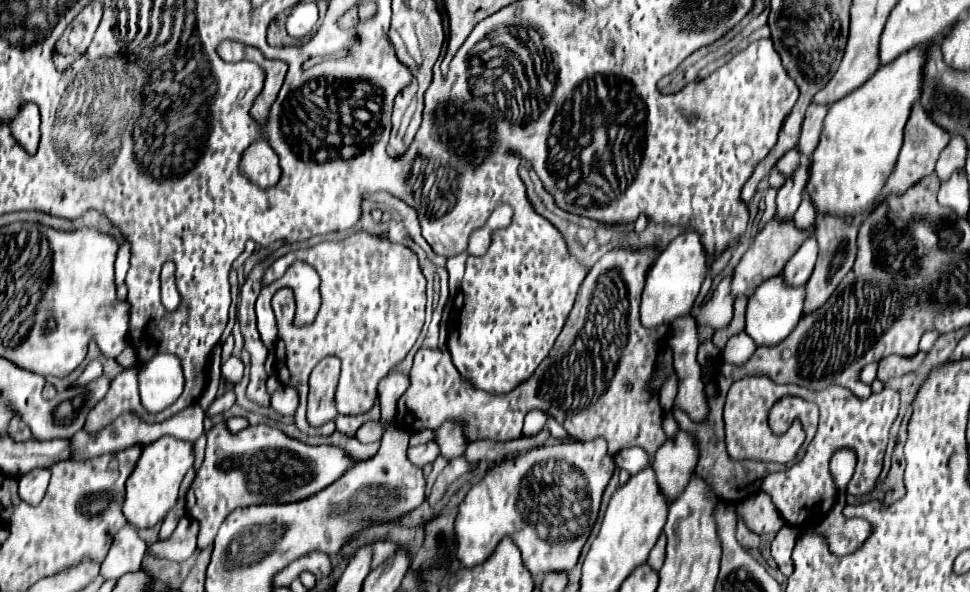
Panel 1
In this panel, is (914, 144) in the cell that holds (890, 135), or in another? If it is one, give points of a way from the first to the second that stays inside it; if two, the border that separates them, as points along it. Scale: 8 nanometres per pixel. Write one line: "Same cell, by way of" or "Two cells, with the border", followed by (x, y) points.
Two cells, with the border (880, 190), (883, 190), (889, 175), (895, 169), (895, 163), (904, 141), (904, 128), (909, 120), (912, 108), (914, 108), (916, 102), (919, 102)

